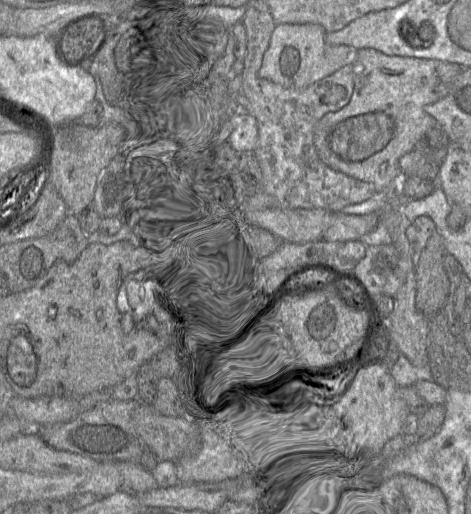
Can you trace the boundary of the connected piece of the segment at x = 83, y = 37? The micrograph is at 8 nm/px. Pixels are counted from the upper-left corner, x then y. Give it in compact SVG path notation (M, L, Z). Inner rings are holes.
M88 16L69 24L56 38L56 50L72 65L84 67L91 62L105 40L105 25L98 16Z

